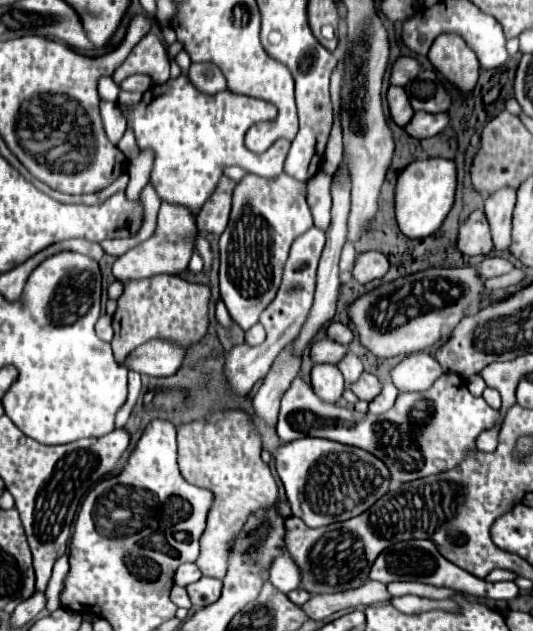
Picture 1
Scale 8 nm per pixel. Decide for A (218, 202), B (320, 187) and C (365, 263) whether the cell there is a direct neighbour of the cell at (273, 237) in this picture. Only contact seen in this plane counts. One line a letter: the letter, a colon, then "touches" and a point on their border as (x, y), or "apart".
A: touches (230, 209)
B: touches (308, 204)
C: apart

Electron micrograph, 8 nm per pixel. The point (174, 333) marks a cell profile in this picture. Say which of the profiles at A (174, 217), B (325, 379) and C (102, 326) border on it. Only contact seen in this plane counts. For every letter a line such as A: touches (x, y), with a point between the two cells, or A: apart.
A: touches (152, 276)
B: apart
C: touches (112, 329)

